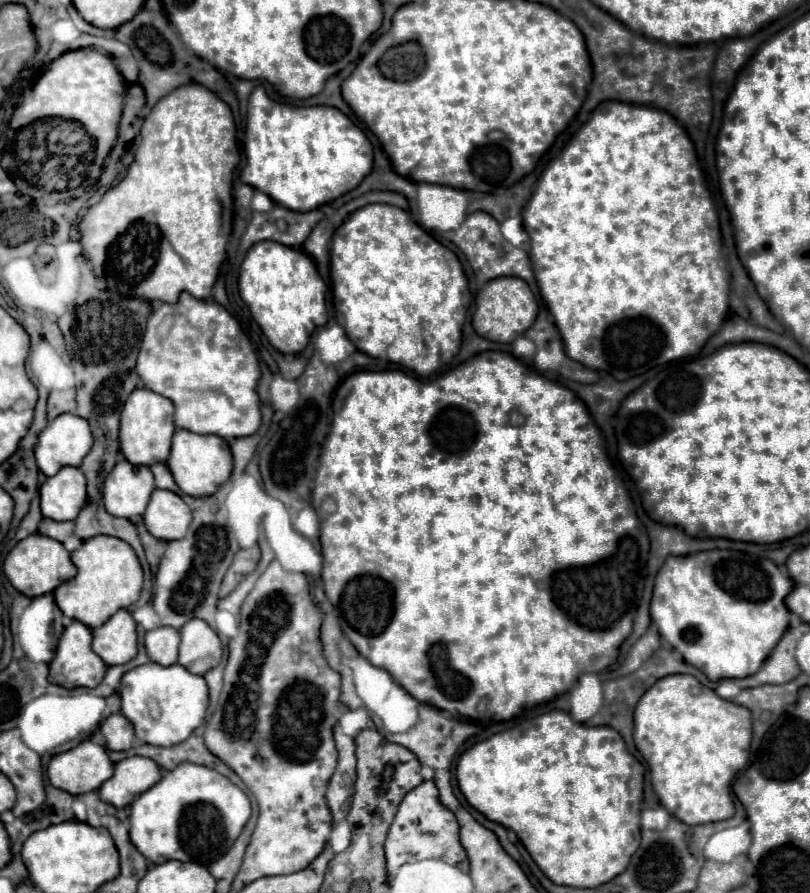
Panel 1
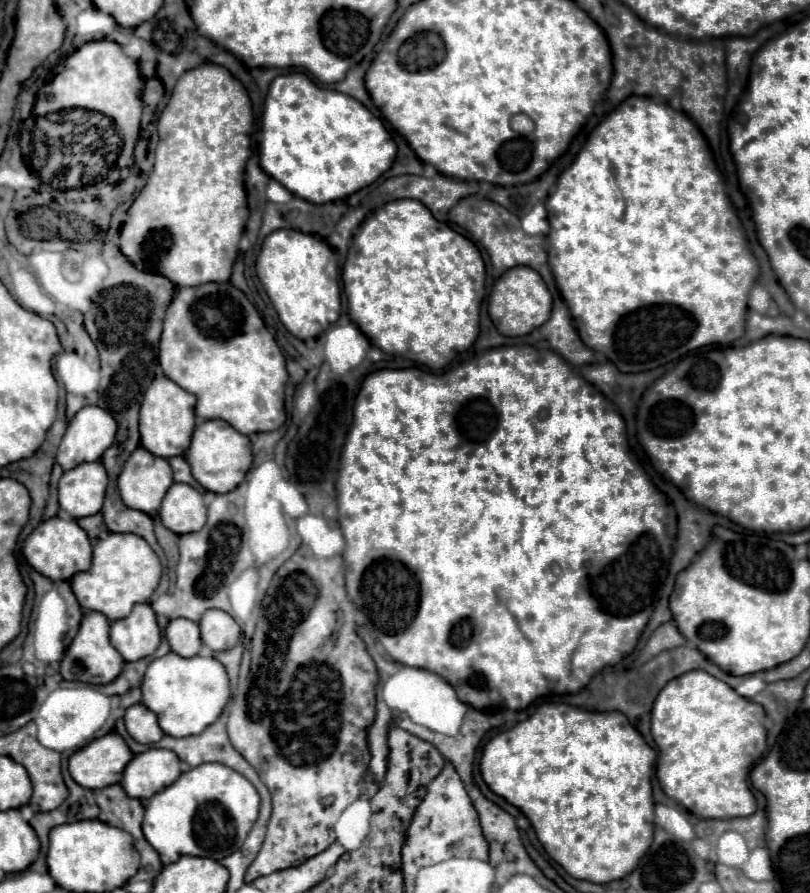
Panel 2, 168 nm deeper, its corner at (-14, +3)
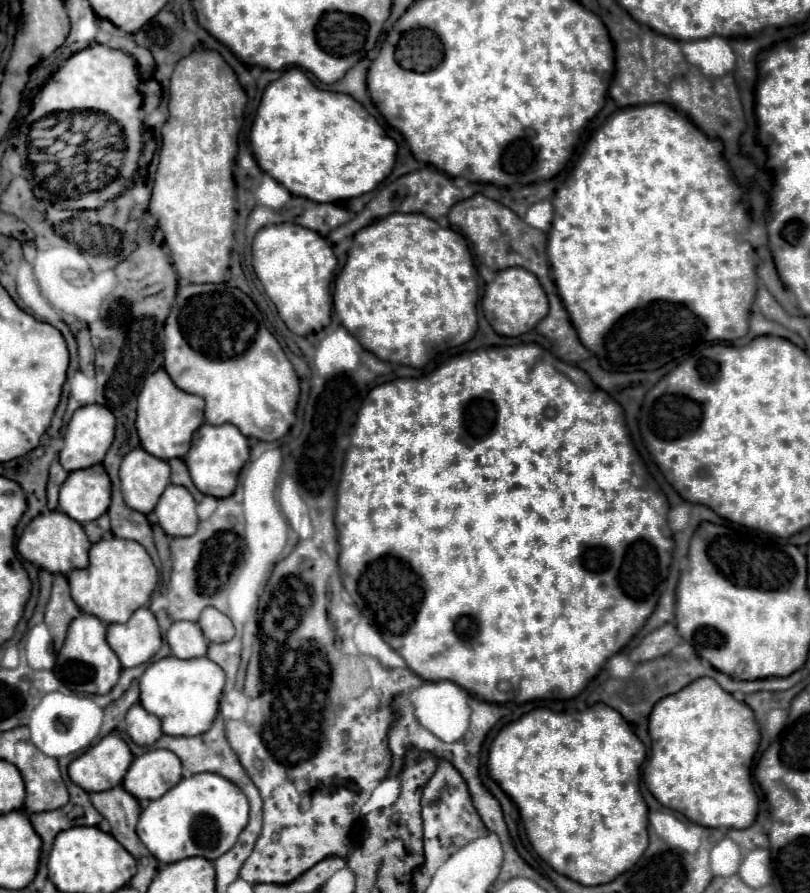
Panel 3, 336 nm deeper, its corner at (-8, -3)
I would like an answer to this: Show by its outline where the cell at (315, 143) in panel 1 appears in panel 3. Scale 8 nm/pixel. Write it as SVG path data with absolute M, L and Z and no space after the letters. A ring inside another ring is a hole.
M298 67L266 87L250 131L250 145L262 171L276 177L292 195L316 203L372 191L390 175L398 149L362 103L346 93L318 89Z

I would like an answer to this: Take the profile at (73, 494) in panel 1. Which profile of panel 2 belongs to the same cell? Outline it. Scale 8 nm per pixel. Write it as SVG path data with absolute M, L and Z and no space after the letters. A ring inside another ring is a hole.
M100 461L80 463L66 471L58 483L60 509L74 519L96 515L102 509L106 485L108 477Z

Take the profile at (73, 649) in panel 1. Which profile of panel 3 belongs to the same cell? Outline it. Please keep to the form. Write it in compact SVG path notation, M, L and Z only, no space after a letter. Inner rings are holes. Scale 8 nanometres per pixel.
M88 613L76 617L76 621L72 621L72 625L68 627L66 641L56 657L56 667L54 667L56 677L74 693L104 695L118 683L120 671L122 665L106 641L106 625L98 617Z

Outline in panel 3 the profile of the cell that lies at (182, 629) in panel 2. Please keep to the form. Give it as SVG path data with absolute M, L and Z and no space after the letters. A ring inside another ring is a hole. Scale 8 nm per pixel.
M174 621L168 629L166 641L172 649L172 655L178 659L194 659L204 657L208 651L208 641L194 621Z

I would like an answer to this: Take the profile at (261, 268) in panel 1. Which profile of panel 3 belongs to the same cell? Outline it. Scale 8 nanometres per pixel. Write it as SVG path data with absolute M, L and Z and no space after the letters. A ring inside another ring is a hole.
M280 223L264 227L252 241L252 265L266 287L268 297L274 301L278 315L298 335L310 335L330 325L332 297L324 295L324 287L332 285L338 259L332 245L316 231L294 223Z

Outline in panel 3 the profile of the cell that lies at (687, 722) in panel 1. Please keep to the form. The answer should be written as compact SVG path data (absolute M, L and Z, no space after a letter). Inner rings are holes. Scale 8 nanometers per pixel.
M700 677L654 705L650 713L650 737L652 755L644 767L644 781L664 807L704 827L746 829L754 823L758 815L758 795L752 785L752 757L760 743L760 733L754 713L746 703L736 701L712 677Z

